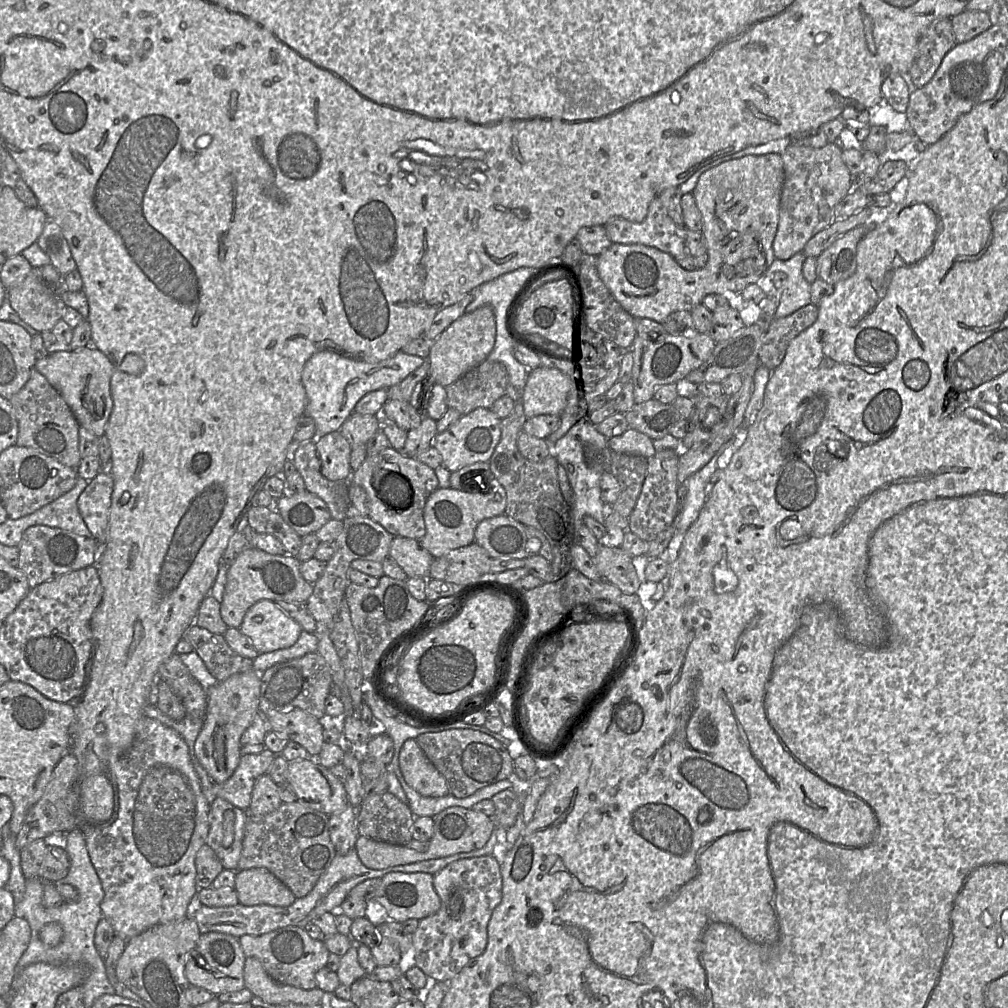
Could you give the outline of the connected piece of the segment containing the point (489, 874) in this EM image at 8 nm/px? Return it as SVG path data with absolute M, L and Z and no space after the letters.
M492 855L460 859L434 874L433 885L441 906L434 915L419 920L418 927L412 935L415 966L426 976L438 982L449 983L464 966L485 950L489 920L493 910L502 900L501 865Z

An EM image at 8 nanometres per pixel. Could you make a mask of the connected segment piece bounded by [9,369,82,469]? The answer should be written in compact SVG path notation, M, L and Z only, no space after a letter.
M33 369L26 384L15 393L9 401L14 408L18 423L18 437L15 445L34 449L45 456L57 460L65 466L77 469L82 459L79 452L80 424L63 397L50 385L47 379L36 369Z

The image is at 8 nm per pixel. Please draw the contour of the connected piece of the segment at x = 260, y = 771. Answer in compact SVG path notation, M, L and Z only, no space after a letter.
M265 748L258 754L241 755L239 763L223 784L214 784L215 797L222 798L247 812L256 780L267 774L276 754Z

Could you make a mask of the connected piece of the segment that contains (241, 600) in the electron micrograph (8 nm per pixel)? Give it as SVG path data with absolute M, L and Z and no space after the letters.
M255 547L245 548L227 570L227 581L220 602L222 620L228 627L239 628L248 609L260 600L305 604L313 593L313 584L301 576L301 563L288 554L271 555Z

